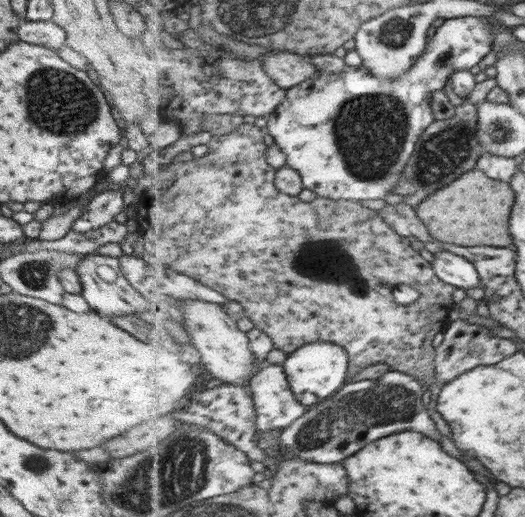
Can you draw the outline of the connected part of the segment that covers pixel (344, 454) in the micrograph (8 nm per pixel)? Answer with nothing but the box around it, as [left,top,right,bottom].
[277,369,441,464]

